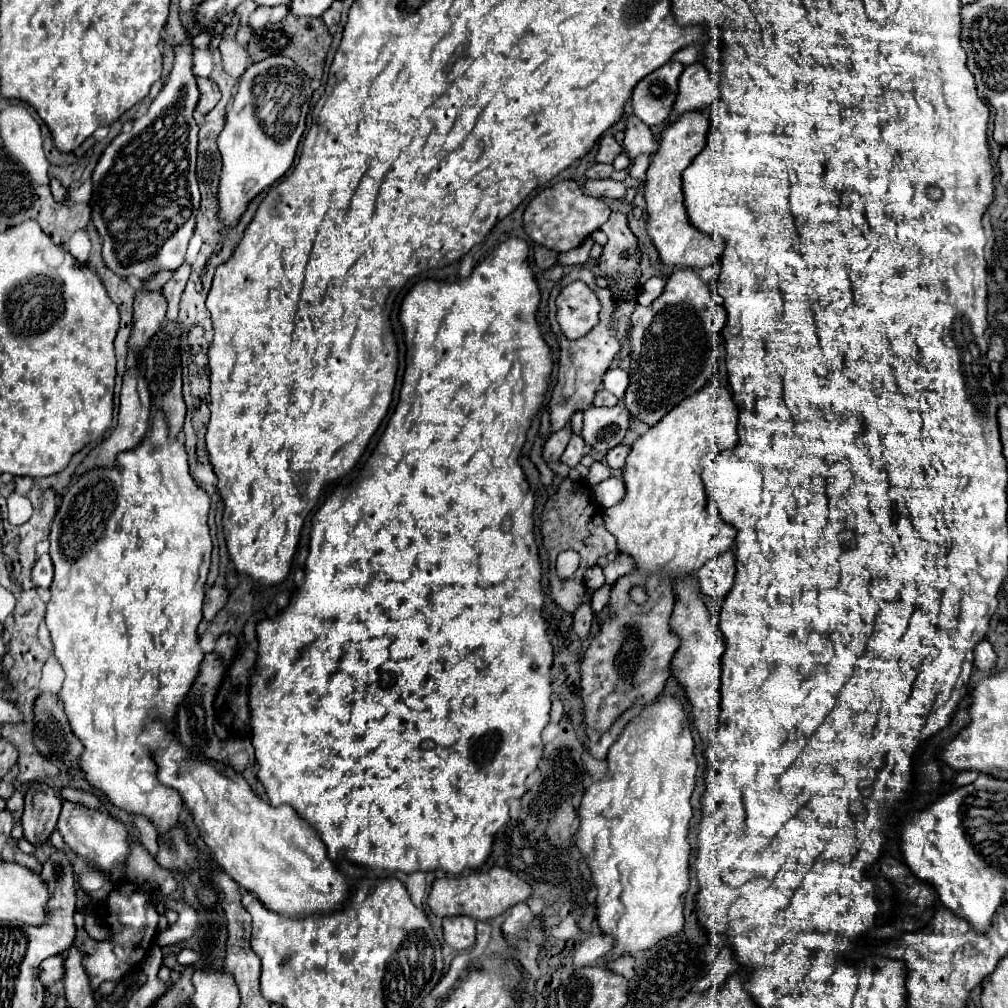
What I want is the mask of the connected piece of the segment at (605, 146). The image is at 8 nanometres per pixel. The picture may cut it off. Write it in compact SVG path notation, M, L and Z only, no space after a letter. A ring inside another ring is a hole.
M607 134L607 136L603 136L601 142L599 142L599 150L597 150L595 160L597 160L597 162L607 162L607 164L611 164L621 152L623 152L623 150L621 150L621 146L617 144L617 140L615 140L611 134Z

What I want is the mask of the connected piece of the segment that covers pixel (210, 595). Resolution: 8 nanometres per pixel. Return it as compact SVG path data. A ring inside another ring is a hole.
M213 584L211 588L207 588L205 592L205 604L203 604L203 618L207 622L213 620L213 616L225 606L229 596L229 590L225 584Z

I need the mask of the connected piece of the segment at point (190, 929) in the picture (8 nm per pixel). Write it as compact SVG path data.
M183 900L173 902L173 908L179 912L179 920L173 926L169 926L163 934L159 934L157 938L159 946L171 946L191 938L199 926L199 914L191 906L187 906Z

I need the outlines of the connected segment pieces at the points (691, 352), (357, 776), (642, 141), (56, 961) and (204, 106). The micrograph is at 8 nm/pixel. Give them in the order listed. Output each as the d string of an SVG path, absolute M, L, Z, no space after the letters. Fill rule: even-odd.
M679 268L671 274L665 284L663 294L647 308L635 308L631 314L631 366L629 366L629 386L623 396L623 404L631 418L641 420L647 426L655 426L669 410L673 410L681 400L703 390L715 376L717 364L725 358L723 334L725 310L713 302L709 286L691 268Z
M509 238L499 244L469 278L453 284L425 280L407 292L399 312L405 332L407 368L395 412L357 478L347 486L335 488L315 512L305 580L293 594L289 606L279 616L257 624L257 666L249 688L251 742L259 766L257 778L265 786L273 806L289 804L303 820L311 822L333 862L351 860L371 868L379 878L393 872L411 874L437 868L447 874L463 874L467 868L481 866L491 854L493 834L509 820L507 800L521 798L527 792L525 780L537 768L543 752L541 732L549 724L551 710L553 648L547 638L547 624L541 618L545 594L533 536L535 498L519 466L519 454L531 418L545 398L553 362L551 350L535 322L539 288L529 268L527 254L529 248L521 238ZM505 516L513 520L509 532L501 530ZM383 672L397 674L395 688L381 688L379 678Z
M625 110L625 120L627 120L627 128L625 128L627 156L635 160L635 156L639 156L643 152L653 154L657 150L657 142L651 134L651 128L647 124L643 124L631 110Z
M51 956L51 958L43 960L39 966L39 980L43 982L43 986L55 984L57 980L63 978L63 974L65 974L65 968L63 968L61 956Z
M197 78L197 84L199 84L199 90L201 90L201 100L199 100L199 104L197 104L197 112L207 114L207 112L211 112L211 110L217 106L217 102L221 100L221 92L219 92L217 84L211 82L209 78Z

